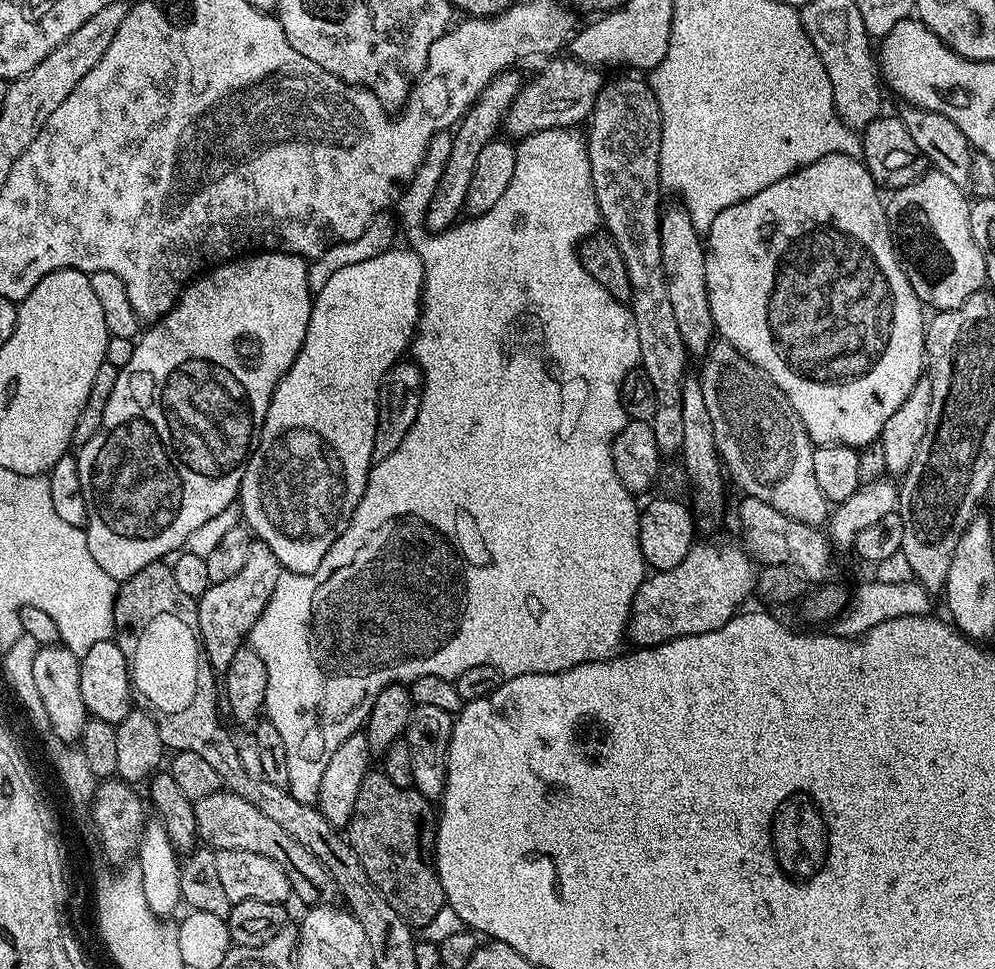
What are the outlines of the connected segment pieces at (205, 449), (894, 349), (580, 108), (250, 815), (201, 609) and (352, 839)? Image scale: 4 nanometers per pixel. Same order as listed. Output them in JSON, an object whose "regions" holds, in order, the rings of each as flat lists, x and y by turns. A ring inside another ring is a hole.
{"regions":[[[257,252,215,265,191,281,180,293,176,305,155,321,149,327,152,329,148,333,145,331,135,341,130,362,126,362,126,366,117,371,114,390,110,390,110,398,102,414,102,428,98,430,98,434,94,434,94,438,90,438,90,442,79,445,76,456,78,479,82,481,82,494,86,498,88,511,86,531,90,554,94,554,94,562,98,562,98,566,102,566,102,570,106,570,110,578,117,582,129,580,134,574,138,574,138,570,142,570,142,566,150,566,179,553,186,538,190,538,190,534,194,534,198,526,210,522,210,518,215,518,222,514,222,510,237,503,244,467,248,465,253,447,260,439,260,431,274,390,280,379,290,370,294,358,298,358,302,342,306,338,306,330,310,326,314,291,308,284,308,267,309,261,305,257,291,256,289,252]],[[830,154,774,182,774,186,766,186,766,190,758,190,758,194,722,210,722,214,718,214,718,218,714,218,714,222,706,229,706,286,716,332,751,364,758,366,758,370,762,370,768,380,774,382,774,386,778,386,782,394,786,394,786,398,790,398,790,406,798,410,798,418,802,418,812,443,816,446,845,444,859,450,865,444,879,441,880,431,886,426,890,414,894,414,902,406,902,402,906,402,910,390,914,390,914,386,926,372,925,309,904,273,904,265,900,262,892,232,888,228,886,204,882,196,880,200,879,191,881,189,868,173,863,159]],[[575,58,553,59,532,81,525,83,504,116,503,131,509,137,523,138,551,128,571,128,589,119,592,103,601,90,599,71],[581,120,581,122,579,121],[512,135,512,136,511,136]],[[221,790,214,794,206,794,206,798,194,803,194,818,198,822,197,837,212,850,246,850,250,854,262,854,270,858,270,862,278,862,290,878,292,896,300,899,304,906,332,906,337,903,336,883,328,868,302,842,294,842,282,826,266,818,258,806,246,802,246,798,238,798,238,794]],[[253,542,242,570,238,570,238,574,226,582,212,584,198,597,197,625,204,643,204,653,213,672,224,673,234,654,245,647,246,641,251,637,254,622,258,622,262,610,266,610,266,602,270,602,274,586,278,586,281,571,278,558,274,558,274,550,265,544]],[[369,770,362,778,352,819,346,825,346,839,358,854,362,870,378,886,382,898,416,930,422,930,438,910,446,907,434,855,438,820,433,805,428,804,429,797,415,787,394,786,383,770]]]}

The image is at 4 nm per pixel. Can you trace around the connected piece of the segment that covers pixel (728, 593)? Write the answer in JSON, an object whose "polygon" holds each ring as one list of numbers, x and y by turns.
{"polygon":[[693,543,692,549,678,562,674,570,653,571,642,581,634,594,632,612,628,615,626,636,633,640,636,648,653,648,655,644,664,644,667,640,677,640,683,636,697,636,718,630,726,626,733,616,741,611,744,599,753,595,758,579,757,565,739,543,736,544,700,544]]}

